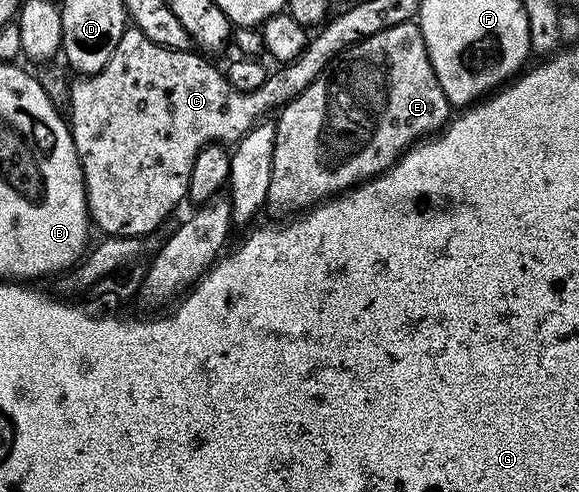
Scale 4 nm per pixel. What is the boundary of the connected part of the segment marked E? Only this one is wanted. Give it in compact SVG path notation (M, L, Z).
M412 22L404 25L392 25L392 29L384 29L342 52L337 60L322 72L319 79L312 81L312 85L308 85L308 89L304 89L304 93L300 93L300 97L296 97L292 102L281 108L278 117L274 129L276 145L272 153L272 181L268 185L268 203L271 208L274 206L278 211L302 213L307 209L317 207L319 203L327 199L332 199L336 195L357 187L359 183L364 183L367 179L374 179L377 175L383 175L415 143L441 131L452 118L452 108L448 97L444 97L444 89L440 89L436 69L432 69L432 61L428 57L428 45L424 45L422 30L418 28L417 22Z

